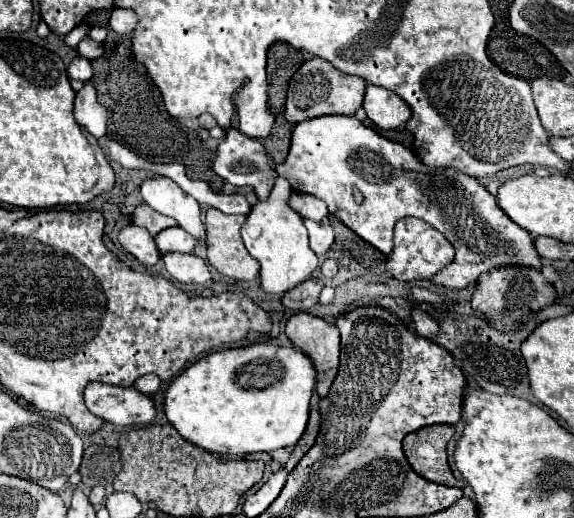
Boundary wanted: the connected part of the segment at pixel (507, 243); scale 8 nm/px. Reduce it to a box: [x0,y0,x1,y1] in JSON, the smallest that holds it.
[275,115,541,289]

